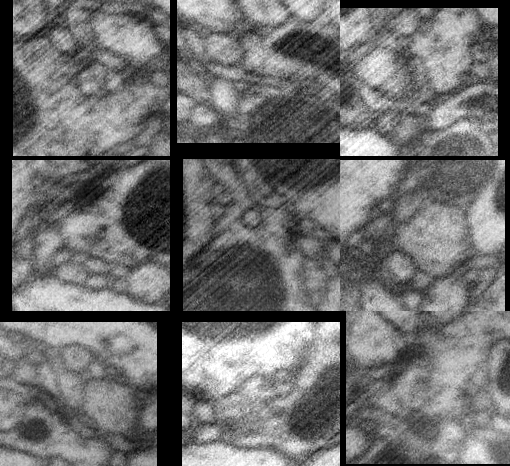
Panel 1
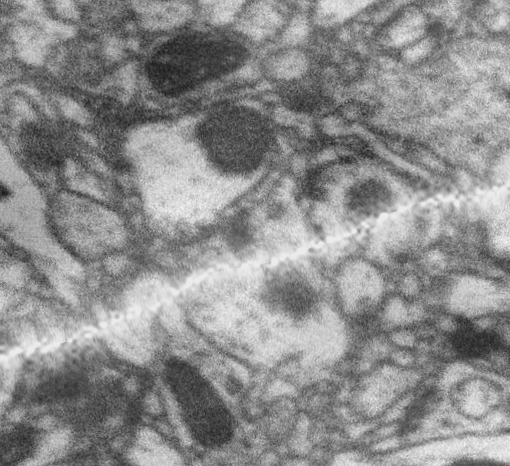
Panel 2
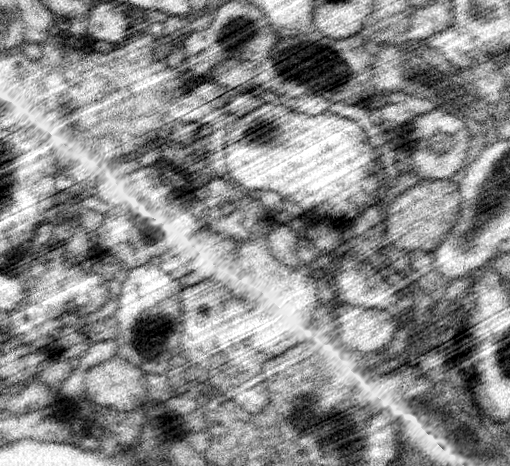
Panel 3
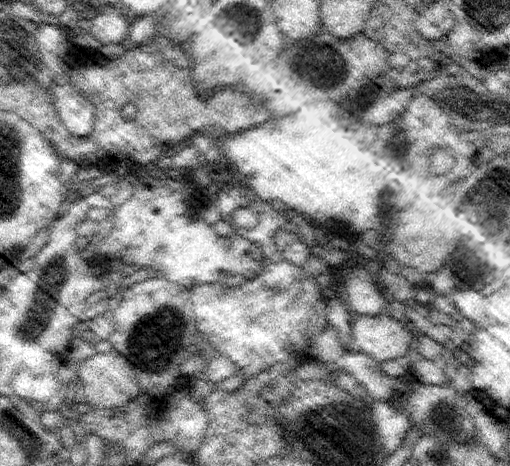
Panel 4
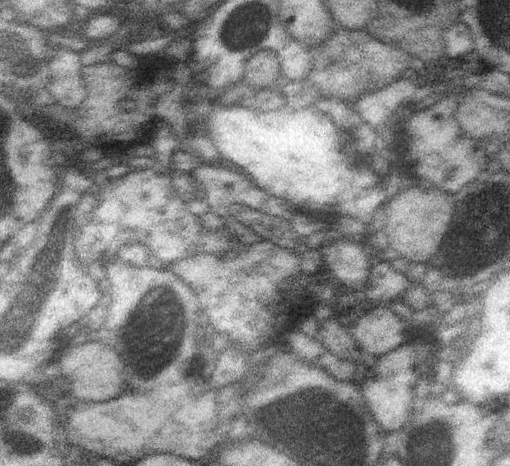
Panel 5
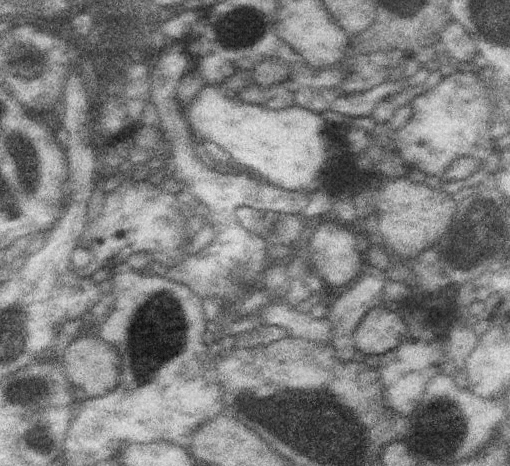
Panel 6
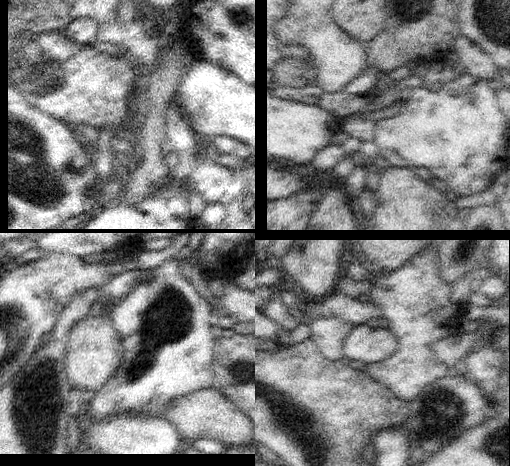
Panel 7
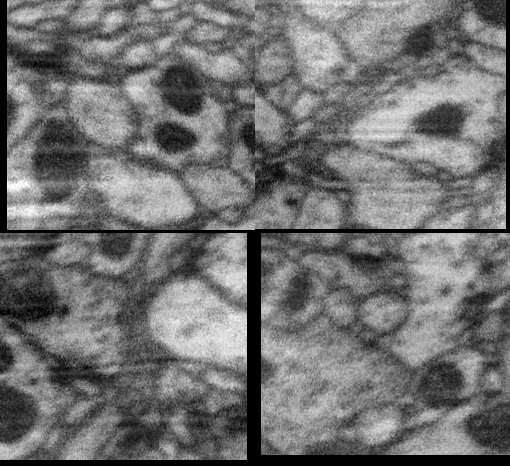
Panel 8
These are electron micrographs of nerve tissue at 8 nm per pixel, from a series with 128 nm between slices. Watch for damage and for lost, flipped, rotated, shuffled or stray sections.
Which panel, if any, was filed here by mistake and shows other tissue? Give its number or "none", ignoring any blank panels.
none

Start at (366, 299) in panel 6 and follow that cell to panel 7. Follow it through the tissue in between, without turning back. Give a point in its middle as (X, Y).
(328, 334)

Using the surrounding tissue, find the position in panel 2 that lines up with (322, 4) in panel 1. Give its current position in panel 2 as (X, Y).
(203, 7)

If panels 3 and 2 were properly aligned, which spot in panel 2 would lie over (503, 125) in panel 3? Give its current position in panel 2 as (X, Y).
(0, 131)

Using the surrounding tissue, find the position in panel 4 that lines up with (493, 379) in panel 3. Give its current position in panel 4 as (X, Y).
(504, 390)

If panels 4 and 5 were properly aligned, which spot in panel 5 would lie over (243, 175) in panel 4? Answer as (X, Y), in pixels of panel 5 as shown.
(234, 168)

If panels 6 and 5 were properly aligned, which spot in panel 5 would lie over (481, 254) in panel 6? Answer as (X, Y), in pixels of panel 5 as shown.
(484, 253)

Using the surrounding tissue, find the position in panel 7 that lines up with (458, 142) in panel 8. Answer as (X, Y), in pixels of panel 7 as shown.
(463, 155)

